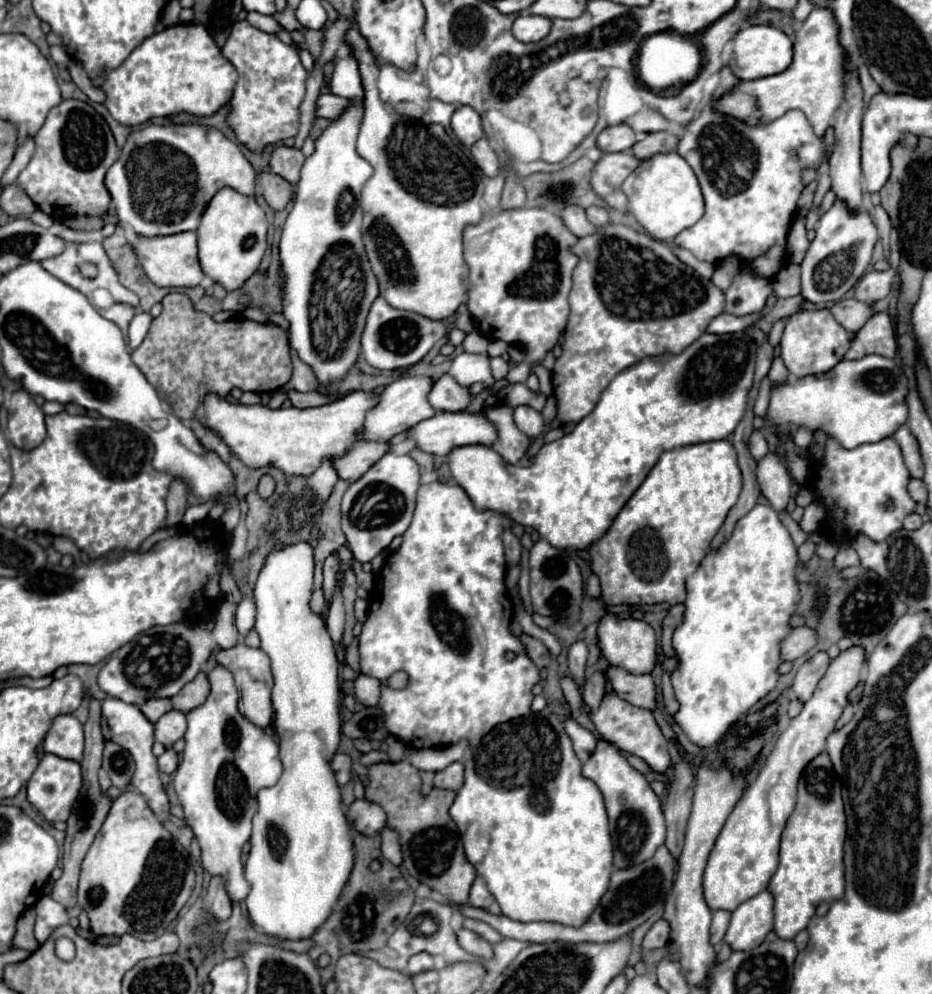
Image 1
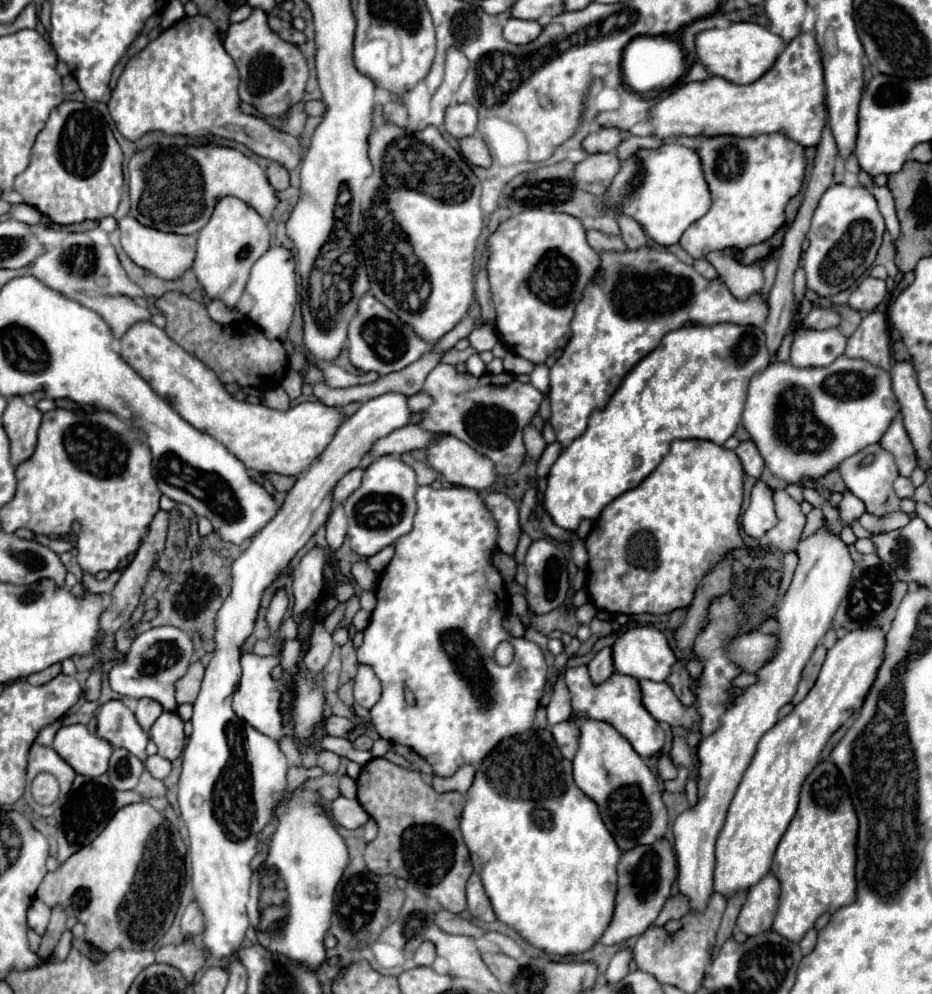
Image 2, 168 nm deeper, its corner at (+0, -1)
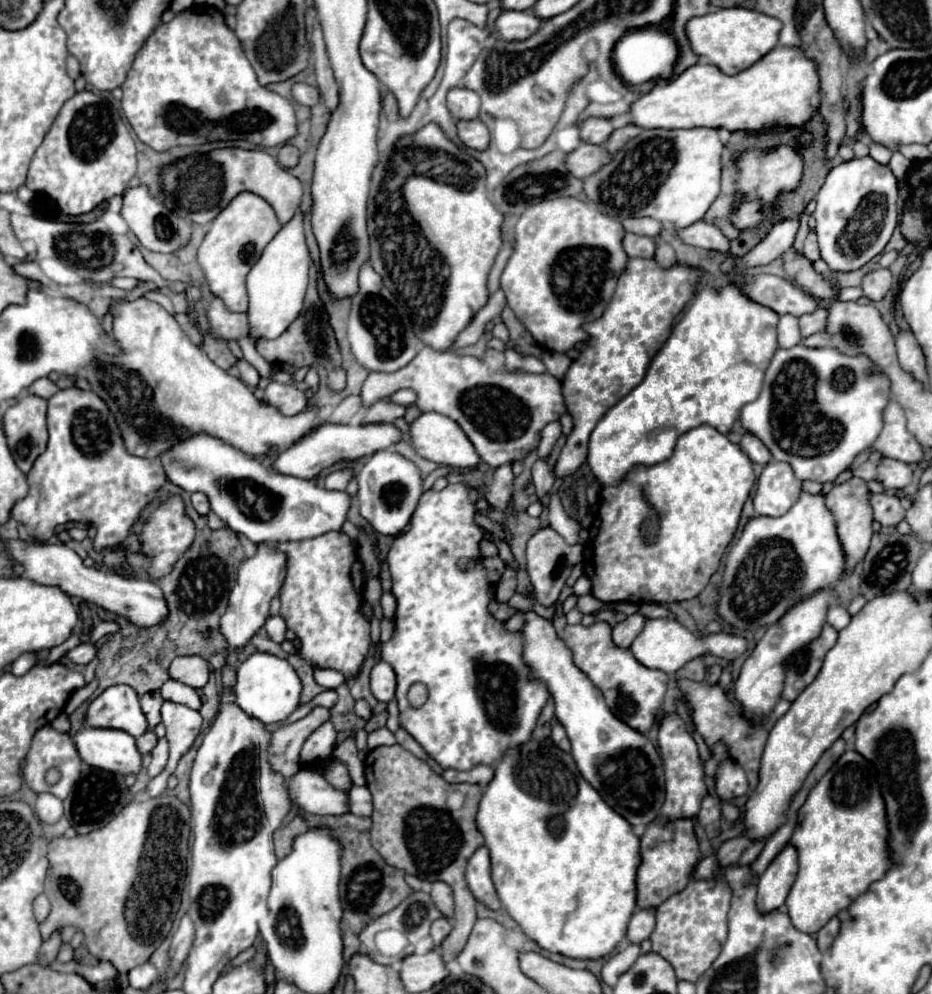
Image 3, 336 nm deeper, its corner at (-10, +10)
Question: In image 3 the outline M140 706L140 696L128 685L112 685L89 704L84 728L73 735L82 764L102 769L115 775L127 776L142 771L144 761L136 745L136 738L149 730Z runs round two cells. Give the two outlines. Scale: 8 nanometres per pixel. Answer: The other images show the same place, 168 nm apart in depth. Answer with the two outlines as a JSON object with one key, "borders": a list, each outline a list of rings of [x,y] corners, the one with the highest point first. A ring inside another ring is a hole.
{"borders":[[[[112,685],[89,704],[84,726],[119,729],[137,738],[149,730],[140,706],[140,696],[128,685]]],[[[84,726],[73,738],[82,764],[122,776],[138,774],[144,767],[136,738],[126,731]]]]}

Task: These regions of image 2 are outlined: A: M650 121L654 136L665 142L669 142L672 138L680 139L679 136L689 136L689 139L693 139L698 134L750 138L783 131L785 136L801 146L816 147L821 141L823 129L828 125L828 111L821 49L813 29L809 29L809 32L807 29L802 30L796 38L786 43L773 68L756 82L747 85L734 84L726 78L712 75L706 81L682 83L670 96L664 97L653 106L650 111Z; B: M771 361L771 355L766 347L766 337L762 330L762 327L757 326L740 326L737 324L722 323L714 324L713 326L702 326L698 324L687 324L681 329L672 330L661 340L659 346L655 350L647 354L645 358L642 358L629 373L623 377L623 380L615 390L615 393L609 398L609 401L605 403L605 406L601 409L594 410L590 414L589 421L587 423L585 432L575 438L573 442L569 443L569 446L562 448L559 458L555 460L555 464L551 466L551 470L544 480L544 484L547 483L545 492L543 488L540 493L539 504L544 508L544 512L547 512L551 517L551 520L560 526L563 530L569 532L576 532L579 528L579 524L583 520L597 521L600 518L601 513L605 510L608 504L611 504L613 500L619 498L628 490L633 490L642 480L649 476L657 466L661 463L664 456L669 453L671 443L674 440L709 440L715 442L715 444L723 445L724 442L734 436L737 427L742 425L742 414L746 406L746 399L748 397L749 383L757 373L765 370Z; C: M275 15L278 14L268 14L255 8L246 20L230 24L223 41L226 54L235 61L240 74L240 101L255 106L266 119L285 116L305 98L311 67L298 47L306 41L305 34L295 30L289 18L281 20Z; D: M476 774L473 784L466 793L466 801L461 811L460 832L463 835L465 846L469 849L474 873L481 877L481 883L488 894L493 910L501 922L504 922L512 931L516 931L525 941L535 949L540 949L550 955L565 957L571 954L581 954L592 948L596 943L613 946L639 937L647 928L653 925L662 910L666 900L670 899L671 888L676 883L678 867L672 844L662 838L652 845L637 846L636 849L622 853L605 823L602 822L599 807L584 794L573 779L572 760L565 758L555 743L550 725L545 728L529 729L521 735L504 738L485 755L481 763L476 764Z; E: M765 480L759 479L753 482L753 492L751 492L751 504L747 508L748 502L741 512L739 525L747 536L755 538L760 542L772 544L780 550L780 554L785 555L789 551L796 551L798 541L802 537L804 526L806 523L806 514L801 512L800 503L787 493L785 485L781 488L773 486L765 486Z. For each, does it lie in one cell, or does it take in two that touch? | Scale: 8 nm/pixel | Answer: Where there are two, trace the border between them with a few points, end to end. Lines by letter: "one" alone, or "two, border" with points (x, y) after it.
A: one
B: one
C: two, border (269, 14), (267, 16), (268, 27), (283, 39), (297, 46)
D: two, border (622, 853), (615, 868), (617, 886), (612, 913), (605, 929), (597, 939), (598, 942)
E: two, border (773, 487), (771, 489), (771, 496), (777, 521), (765, 535), (764, 540)

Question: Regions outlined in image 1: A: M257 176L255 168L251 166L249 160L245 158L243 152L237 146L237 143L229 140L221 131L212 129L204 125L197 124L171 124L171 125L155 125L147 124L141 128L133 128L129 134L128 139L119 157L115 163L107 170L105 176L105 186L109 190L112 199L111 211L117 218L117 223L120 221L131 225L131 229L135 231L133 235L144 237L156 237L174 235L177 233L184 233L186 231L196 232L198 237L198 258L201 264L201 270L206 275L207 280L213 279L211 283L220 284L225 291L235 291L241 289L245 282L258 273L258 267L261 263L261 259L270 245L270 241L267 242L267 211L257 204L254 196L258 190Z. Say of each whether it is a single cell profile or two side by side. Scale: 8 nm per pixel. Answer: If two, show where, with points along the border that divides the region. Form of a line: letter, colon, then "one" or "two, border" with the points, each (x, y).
A: two, border (253, 196), (224, 186), (206, 204), (196, 231)

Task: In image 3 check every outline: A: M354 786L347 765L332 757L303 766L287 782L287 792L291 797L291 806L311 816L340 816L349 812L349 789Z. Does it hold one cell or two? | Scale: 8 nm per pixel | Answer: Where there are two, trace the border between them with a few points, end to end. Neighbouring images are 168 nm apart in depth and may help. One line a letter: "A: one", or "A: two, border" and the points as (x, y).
A: two, border (306, 766), (318, 772), (334, 788), (342, 790), (347, 794)

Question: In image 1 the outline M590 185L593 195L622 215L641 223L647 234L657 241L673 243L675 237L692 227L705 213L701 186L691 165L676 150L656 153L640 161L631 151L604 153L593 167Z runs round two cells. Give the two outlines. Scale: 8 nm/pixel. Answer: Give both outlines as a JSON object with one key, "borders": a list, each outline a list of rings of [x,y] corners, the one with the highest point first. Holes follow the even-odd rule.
{"borders":[[[[631,151],[604,153],[593,167],[590,185],[593,195],[609,207],[629,217],[628,199],[623,193],[623,181],[634,169],[637,169],[640,160],[633,156]]],[[[676,150],[670,153],[656,153],[640,161],[637,169],[626,177],[622,186],[628,199],[629,215],[641,223],[647,234],[657,241],[673,243],[675,237],[692,227],[705,213],[701,186],[691,165]]]]}

